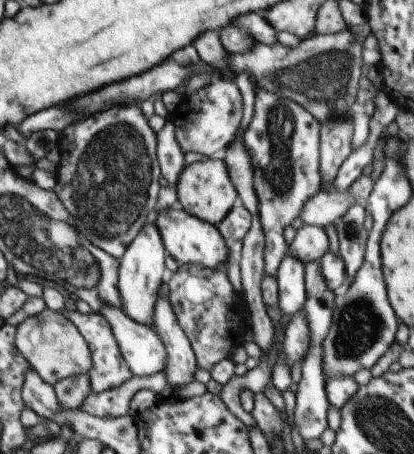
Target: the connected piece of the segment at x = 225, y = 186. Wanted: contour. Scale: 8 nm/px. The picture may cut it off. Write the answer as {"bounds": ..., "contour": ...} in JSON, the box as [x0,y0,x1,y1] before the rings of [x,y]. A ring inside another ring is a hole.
{"bounds":[176,156,238,225],"contour":[[[220,156],[185,166],[176,187],[179,198],[178,207],[211,225],[223,221],[238,197],[231,183],[227,166],[225,166],[225,162]]]}

